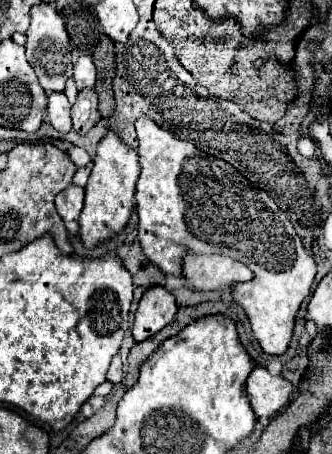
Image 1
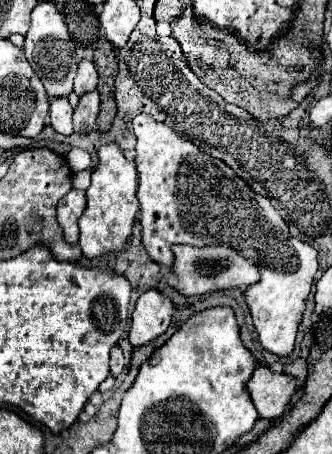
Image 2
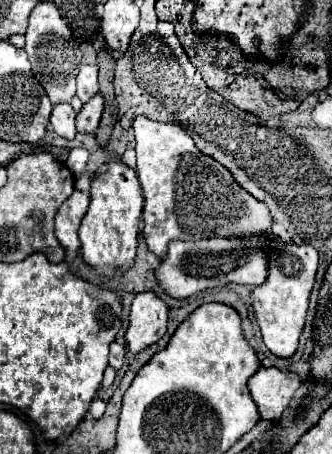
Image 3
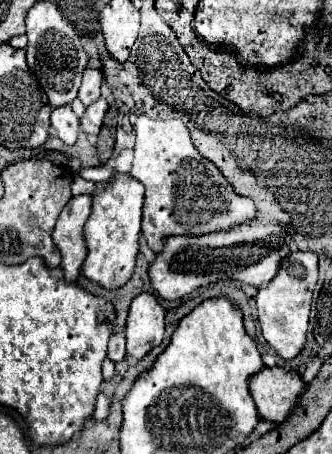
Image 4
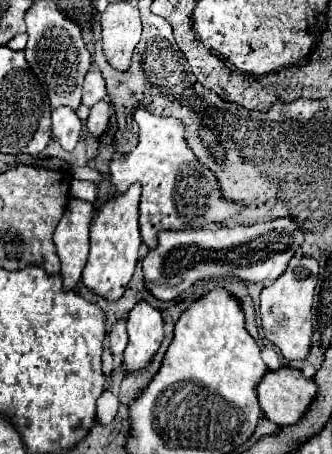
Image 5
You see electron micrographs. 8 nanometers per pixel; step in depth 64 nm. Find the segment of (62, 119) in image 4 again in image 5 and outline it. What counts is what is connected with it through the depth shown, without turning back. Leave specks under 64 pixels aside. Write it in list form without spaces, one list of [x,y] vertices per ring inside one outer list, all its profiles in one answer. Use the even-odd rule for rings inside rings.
[[[60,106],[52,110],[52,136],[62,144],[64,150],[72,152],[80,140],[82,122],[76,112],[68,106]]]

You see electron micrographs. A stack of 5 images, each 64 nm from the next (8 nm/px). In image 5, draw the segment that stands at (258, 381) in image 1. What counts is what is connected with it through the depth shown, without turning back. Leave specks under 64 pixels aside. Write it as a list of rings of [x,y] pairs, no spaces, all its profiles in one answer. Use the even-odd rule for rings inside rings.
[[[296,368],[268,372],[258,384],[260,408],[264,416],[278,426],[290,426],[302,420],[316,394],[316,382],[304,378]]]

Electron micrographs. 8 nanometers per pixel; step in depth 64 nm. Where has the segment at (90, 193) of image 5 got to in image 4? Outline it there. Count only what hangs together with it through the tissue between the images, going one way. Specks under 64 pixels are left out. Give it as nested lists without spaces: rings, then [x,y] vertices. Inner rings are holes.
[[[74,176],[74,182],[72,182],[72,194],[74,196],[78,196],[78,194],[94,196],[94,192],[96,192],[96,184],[94,182],[86,182],[80,176]]]

